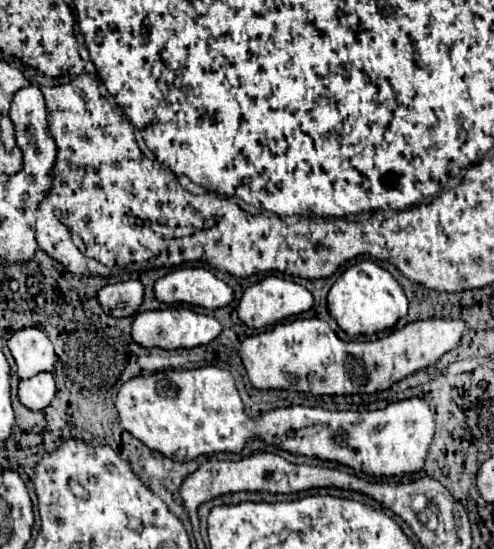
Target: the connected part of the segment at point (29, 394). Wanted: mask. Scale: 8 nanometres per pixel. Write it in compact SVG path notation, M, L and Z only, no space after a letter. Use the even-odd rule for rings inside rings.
M50 372L36 374L28 380L22 380L18 388L20 402L30 410L44 410L52 402L54 394L56 394L56 384Z

